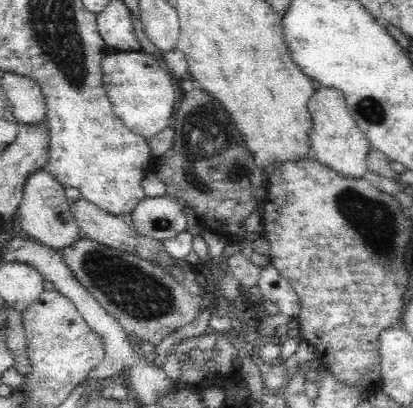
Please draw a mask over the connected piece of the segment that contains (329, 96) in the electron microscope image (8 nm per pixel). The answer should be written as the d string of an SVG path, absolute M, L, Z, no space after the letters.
M322 86L315 90L315 94L307 103L307 108L311 115L311 128L307 135L311 147L311 156L344 177L362 178L367 172L365 157L370 145L362 130L352 119L341 91L333 87Z

